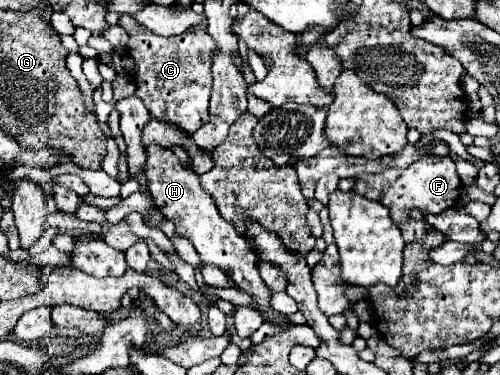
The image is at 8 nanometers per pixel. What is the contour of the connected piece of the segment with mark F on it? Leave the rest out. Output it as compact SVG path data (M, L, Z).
M426 156L404 170L392 166L384 168L378 174L362 174L356 178L352 192L384 204L390 210L392 222L396 222L396 226L402 226L410 220L410 210L414 208L422 214L440 214L442 210L454 208L460 200L462 182L456 174L456 164L450 156Z

